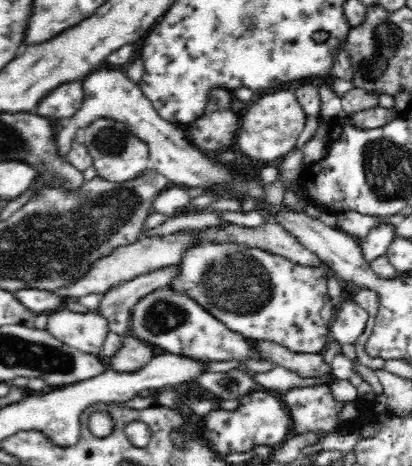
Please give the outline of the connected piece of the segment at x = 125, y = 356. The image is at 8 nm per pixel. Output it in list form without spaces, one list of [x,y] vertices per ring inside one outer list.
[[[134,334],[120,335],[120,347],[109,357],[109,366],[115,372],[137,372],[154,358],[154,348]]]

